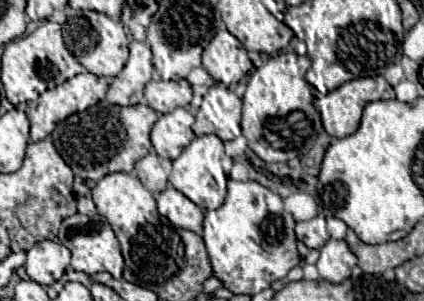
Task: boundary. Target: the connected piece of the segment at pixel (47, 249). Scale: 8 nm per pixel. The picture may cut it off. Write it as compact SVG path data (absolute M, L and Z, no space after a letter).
M40 241L28 251L26 273L40 285L56 283L70 265L70 251L54 241Z

